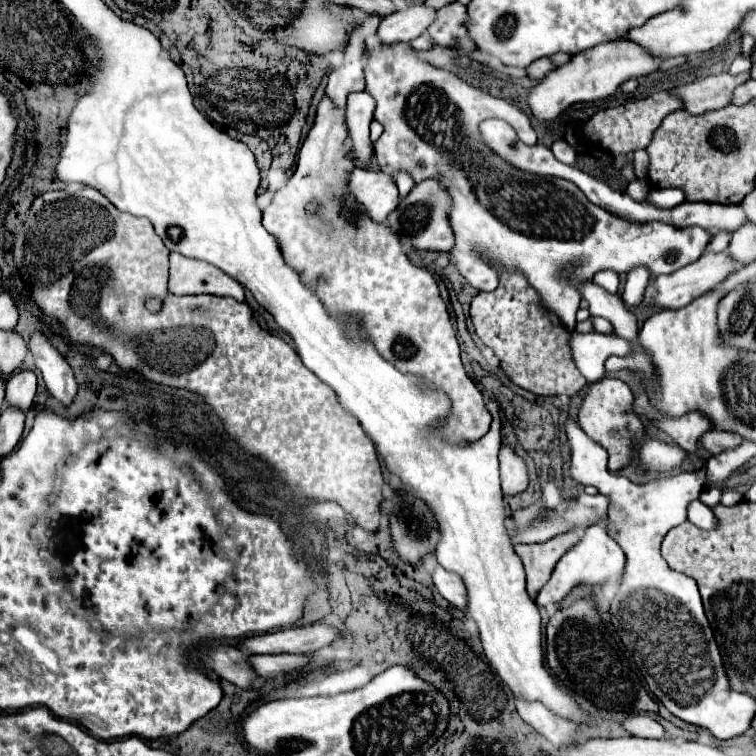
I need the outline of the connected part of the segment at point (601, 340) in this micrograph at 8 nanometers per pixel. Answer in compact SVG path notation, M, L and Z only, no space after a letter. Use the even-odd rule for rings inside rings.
M571 331L571 353L587 383L597 383L603 379L605 355L625 357L629 353L629 343L617 335L601 335L597 331L583 335Z

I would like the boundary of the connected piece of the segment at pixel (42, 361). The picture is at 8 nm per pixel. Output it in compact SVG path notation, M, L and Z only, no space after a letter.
M43 331L31 333L29 349L35 357L35 365L43 375L49 393L63 405L69 405L77 393L77 381L67 359L51 345L49 335Z

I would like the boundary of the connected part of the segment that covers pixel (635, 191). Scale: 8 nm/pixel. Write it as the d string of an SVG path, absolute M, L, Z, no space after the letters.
M633 183L627 185L627 195L631 199L635 199L635 201L645 201L647 193L649 193L649 187L647 185L633 185Z

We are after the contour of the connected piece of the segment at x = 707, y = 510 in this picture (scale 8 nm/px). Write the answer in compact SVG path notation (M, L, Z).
M693 501L689 505L689 521L697 525L699 529L715 529L717 527L717 517L711 507L707 507L701 501Z

